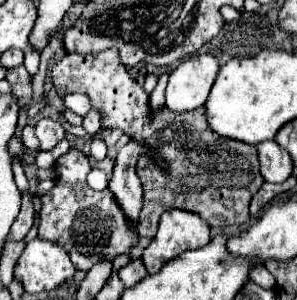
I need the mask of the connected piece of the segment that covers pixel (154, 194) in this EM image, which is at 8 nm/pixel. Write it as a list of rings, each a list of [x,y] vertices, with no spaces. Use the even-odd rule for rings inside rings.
[[[113,48],[99,54],[65,54],[51,68],[51,80],[59,96],[83,92],[91,98],[91,106],[101,110],[101,128],[118,128],[131,138],[153,144],[153,148],[169,160],[169,170],[161,172],[147,158],[139,158],[135,172],[143,184],[143,210],[137,234],[153,238],[163,212],[181,208],[199,214],[211,228],[239,226],[249,220],[249,200],[265,182],[259,172],[257,148],[215,136],[207,128],[205,108],[187,114],[173,114],[163,108],[155,116],[149,114],[149,96],[145,94],[119,62]]]

